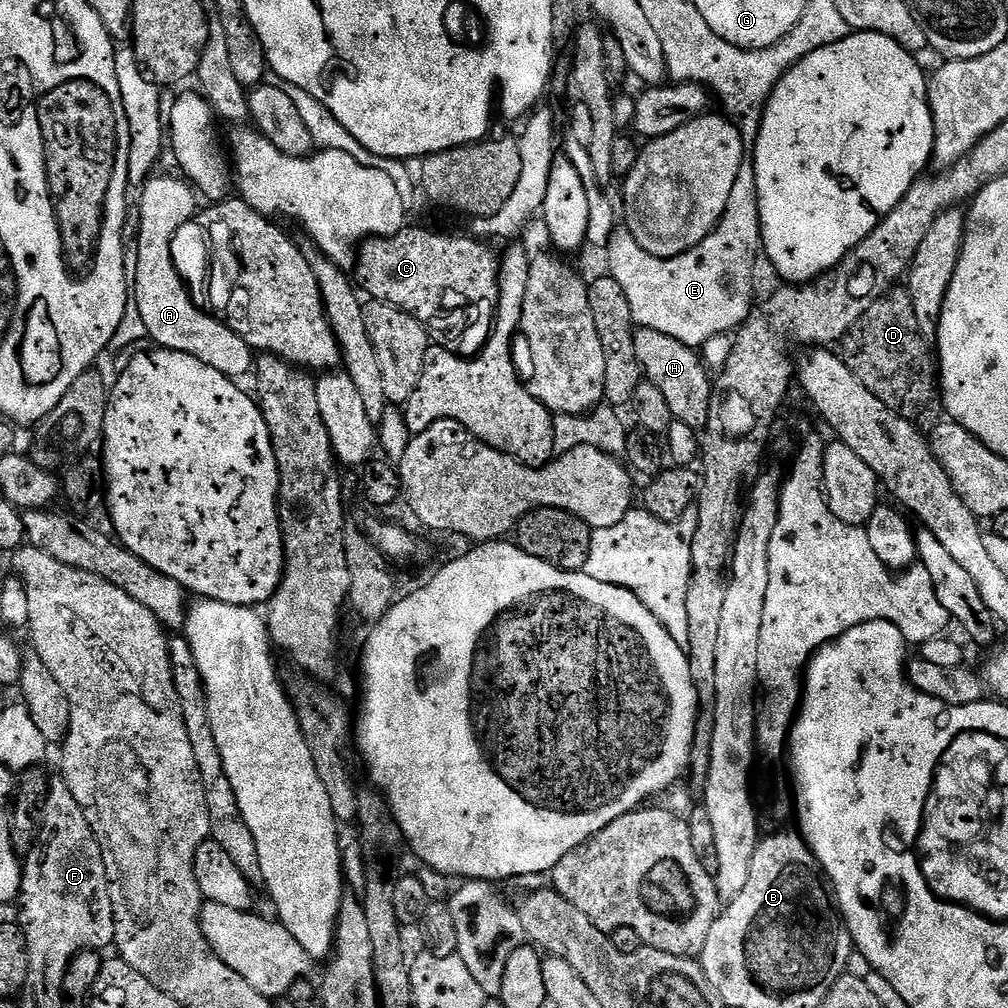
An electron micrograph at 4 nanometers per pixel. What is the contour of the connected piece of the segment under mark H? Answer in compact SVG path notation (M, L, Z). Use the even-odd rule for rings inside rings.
M636 328L634 354L638 354L643 379L662 390L666 402L670 405L673 421L685 423L695 430L703 430L710 418L710 398L714 380L701 353L678 342L678 338L670 338L670 334L661 334L658 330L649 328Z

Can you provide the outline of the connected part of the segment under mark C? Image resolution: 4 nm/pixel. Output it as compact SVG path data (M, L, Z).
M406 226L393 236L372 236L364 241L358 249L358 273L360 272L361 280L359 280L359 283L362 288L362 283L364 283L365 290L369 292L367 295L371 299L380 300L383 304L393 304L393 306L402 309L406 314L418 318L418 322L422 322L424 327L428 329L429 341L435 347L444 348L456 356L475 358L484 351L488 337L492 335L492 330L496 323L496 307L500 305L500 260L484 244L487 243L481 242L468 234L465 234L465 236L443 236L442 233L431 232L428 228L412 228L412 226Z

